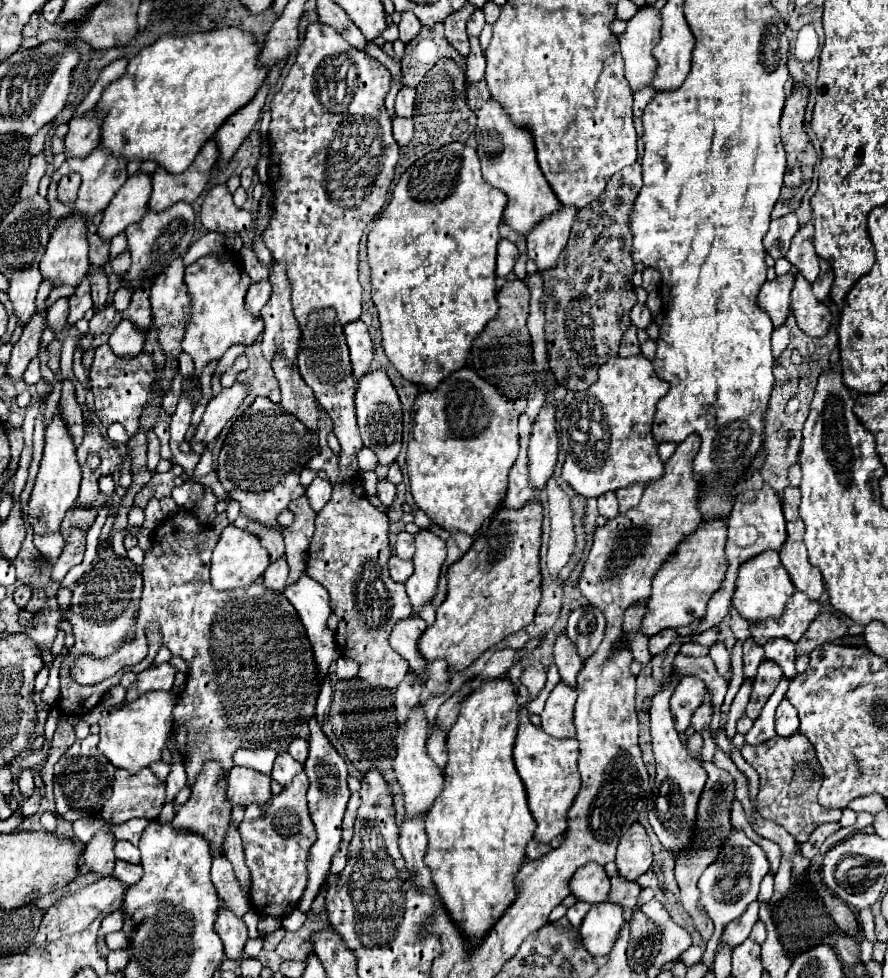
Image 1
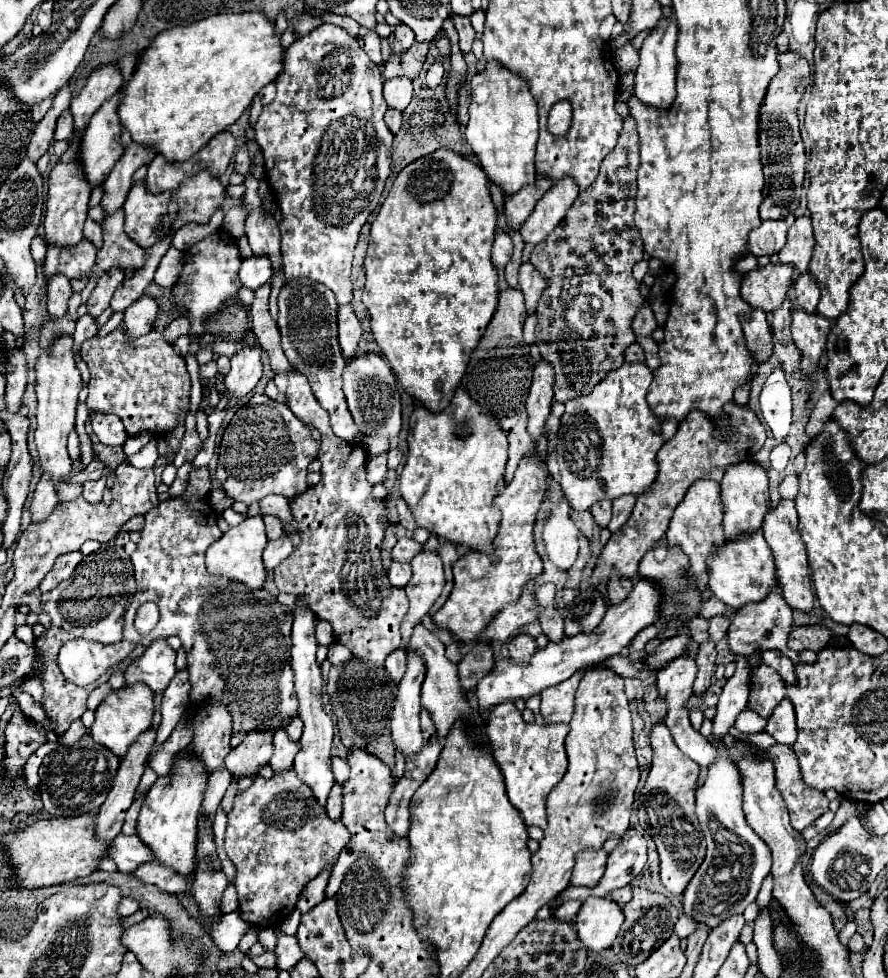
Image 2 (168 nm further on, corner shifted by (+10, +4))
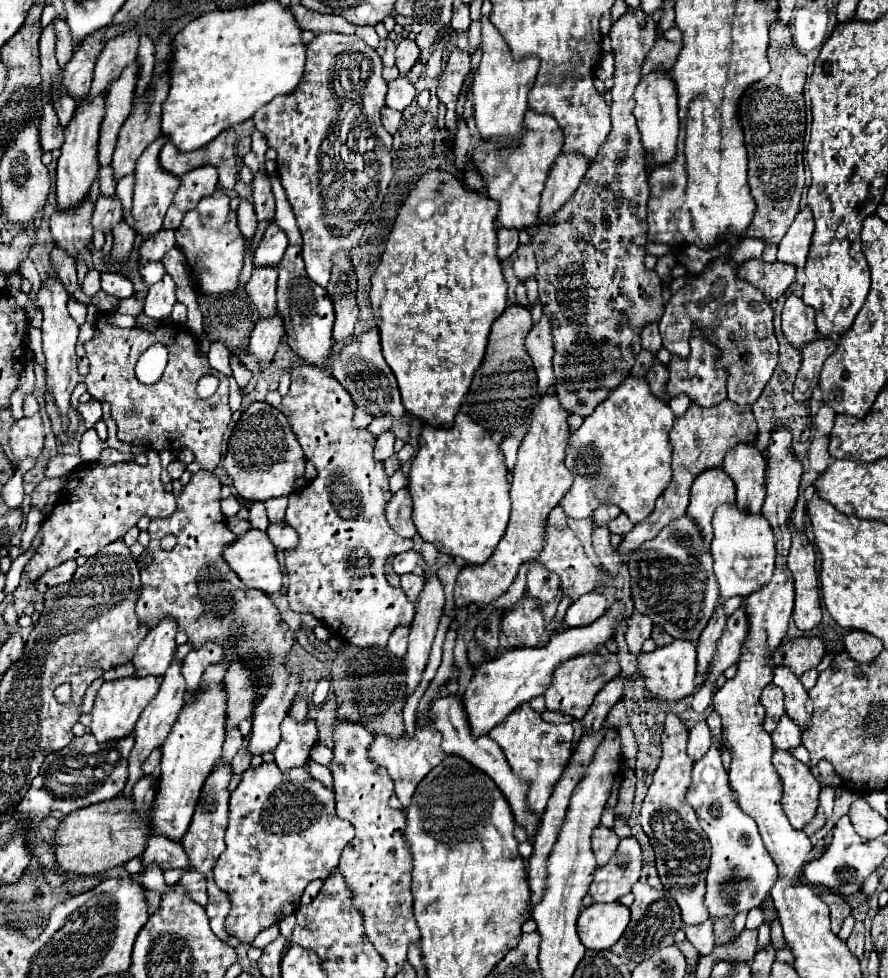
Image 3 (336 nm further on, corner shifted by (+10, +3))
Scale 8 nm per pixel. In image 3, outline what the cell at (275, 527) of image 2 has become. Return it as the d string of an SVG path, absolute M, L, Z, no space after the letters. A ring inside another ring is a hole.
M278 497L278 499L270 499L264 503L266 511L268 511L268 519L270 523L274 521L284 521L284 513L286 513L286 505L288 505L288 497Z

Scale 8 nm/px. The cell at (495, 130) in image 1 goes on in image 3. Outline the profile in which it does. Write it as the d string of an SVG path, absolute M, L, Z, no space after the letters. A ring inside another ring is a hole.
M482 15L480 23L482 23L482 61L474 75L472 85L474 117L480 139L498 141L504 137L520 137L524 133L522 121L528 109L530 85L534 85L534 77L538 73L538 57L522 57L522 61L514 61L506 41L502 41L502 35L490 23L490 19Z

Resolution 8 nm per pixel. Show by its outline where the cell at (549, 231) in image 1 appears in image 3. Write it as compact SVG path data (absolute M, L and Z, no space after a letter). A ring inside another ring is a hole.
M578 153L558 155L558 161L554 161L554 165L550 167L550 177L542 193L538 219L546 219L554 211L558 211L574 195L588 171L588 163L590 161L586 161L586 157L578 157Z

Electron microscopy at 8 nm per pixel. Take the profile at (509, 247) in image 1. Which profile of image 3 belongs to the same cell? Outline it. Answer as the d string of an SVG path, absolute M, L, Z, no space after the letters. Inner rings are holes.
M500 227L498 229L498 257L508 259L518 249L518 231Z

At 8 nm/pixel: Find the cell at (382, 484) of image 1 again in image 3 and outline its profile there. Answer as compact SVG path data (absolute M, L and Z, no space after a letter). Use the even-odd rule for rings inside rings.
M390 429L384 431L384 433L380 433L378 439L376 439L376 449L374 449L376 459L386 461L394 453L394 441L396 441L396 437L394 437L394 433Z

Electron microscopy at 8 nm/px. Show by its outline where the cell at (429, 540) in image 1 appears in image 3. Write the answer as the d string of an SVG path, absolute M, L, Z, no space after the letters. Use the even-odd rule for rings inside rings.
M436 575L426 579L426 585L420 593L420 601L416 605L416 615L410 629L408 653L406 653L406 681L408 681L408 697L414 693L424 667L428 663L430 647L436 635L436 627L444 609L444 591L442 583Z

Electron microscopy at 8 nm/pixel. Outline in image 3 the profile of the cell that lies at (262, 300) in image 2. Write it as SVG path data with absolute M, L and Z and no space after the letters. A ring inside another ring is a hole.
M278 267L254 269L246 283L246 293L256 305L260 317L272 317L276 313L276 277Z

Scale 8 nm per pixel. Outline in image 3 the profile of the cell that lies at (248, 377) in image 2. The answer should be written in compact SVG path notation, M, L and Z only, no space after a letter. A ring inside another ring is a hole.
M276 313L270 319L264 319L264 317L258 319L258 323L250 335L248 353L260 361L260 369L264 369L270 363L282 337L284 337L284 325L282 325L280 313Z

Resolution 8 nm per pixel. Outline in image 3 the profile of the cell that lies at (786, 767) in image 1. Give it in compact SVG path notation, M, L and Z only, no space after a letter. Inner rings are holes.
M774 751L774 767L782 781L782 807L794 829L802 829L818 809L820 785L810 769L788 751Z

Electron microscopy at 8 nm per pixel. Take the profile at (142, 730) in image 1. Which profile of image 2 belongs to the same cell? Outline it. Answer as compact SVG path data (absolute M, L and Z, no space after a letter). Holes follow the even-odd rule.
M132 684L120 690L112 690L106 700L96 708L96 720L90 728L94 742L112 750L118 758L126 756L130 744L146 730L150 730L154 718L154 692L146 684Z

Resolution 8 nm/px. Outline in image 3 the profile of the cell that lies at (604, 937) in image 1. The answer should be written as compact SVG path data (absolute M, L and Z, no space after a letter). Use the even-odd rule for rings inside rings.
M592 903L578 917L578 935L588 949L606 951L624 933L630 921L630 909L622 903Z

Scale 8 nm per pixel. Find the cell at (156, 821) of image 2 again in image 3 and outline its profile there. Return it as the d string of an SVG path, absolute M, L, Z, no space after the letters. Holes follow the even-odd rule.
M212 683L206 689L198 687L178 713L170 735L162 745L160 761L160 785L152 805L152 829L180 841L186 833L194 807L200 797L200 789L212 771L212 765L222 757L222 743L226 737L226 689L222 683Z

